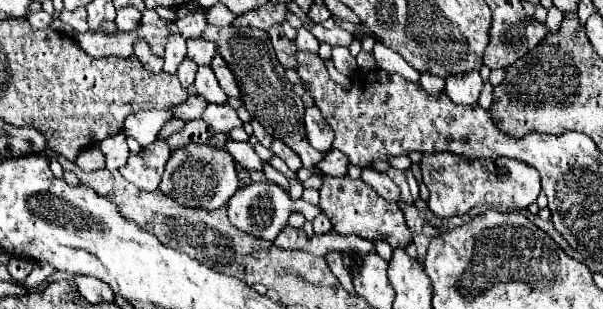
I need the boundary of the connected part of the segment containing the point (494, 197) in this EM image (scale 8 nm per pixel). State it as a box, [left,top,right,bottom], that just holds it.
[420,153,542,219]

